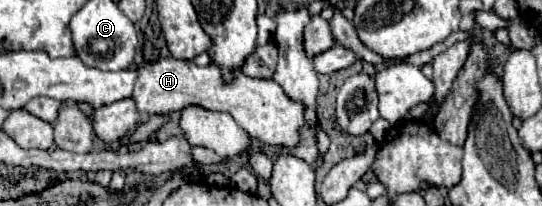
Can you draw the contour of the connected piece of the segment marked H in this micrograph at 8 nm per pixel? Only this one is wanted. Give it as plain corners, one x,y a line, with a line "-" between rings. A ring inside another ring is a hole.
174,57
158,59
152,63
146,61
142,67
138,67
138,71
140,79
136,81
132,99
136,99
136,107
140,113
162,115
170,111
180,111
188,105
200,105
212,111
226,111
250,137
268,145
282,145
288,149
294,149
300,143
298,135
308,125
304,119
304,105
292,101
272,79
254,79
244,75
242,71
236,71
234,81
224,83
216,65
198,67

